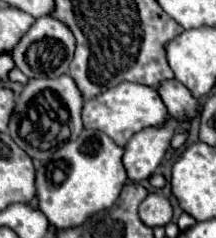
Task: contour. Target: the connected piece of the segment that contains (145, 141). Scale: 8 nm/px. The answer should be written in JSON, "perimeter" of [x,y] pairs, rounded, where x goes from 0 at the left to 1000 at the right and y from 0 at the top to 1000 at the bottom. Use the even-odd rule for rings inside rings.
{"perimeter":[[[782,500],[755,534],[681,534],[616,567],[569,643],[569,702],[616,769],[681,761],[718,727],[801,559],[810,500]]]}

